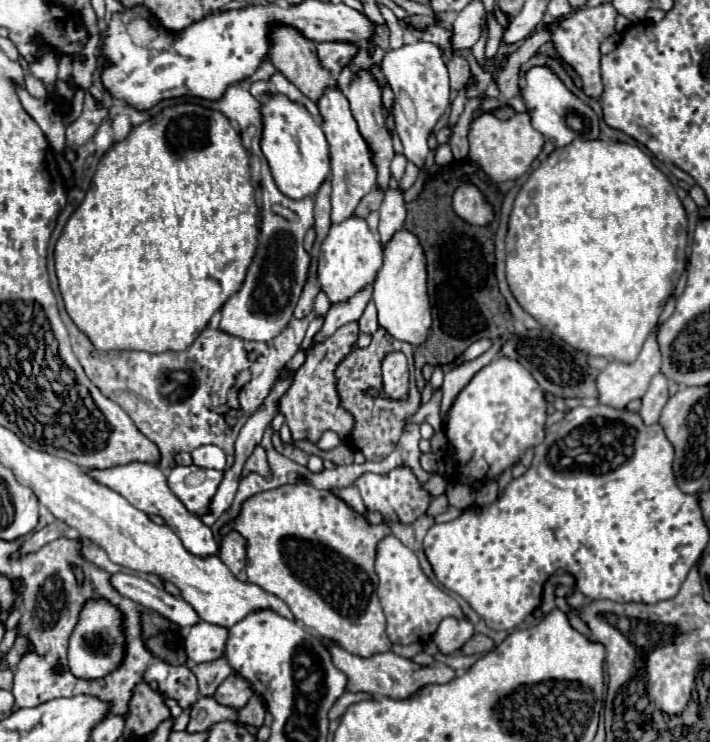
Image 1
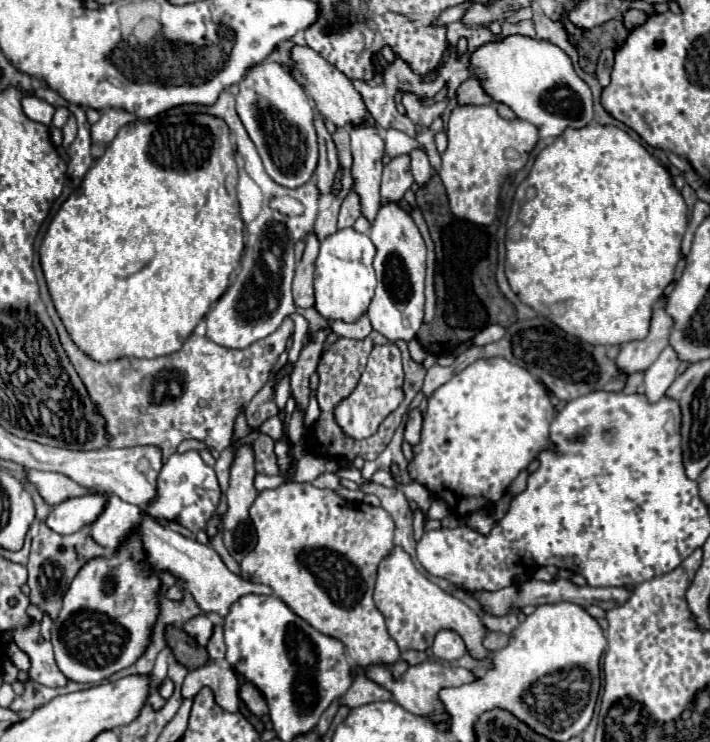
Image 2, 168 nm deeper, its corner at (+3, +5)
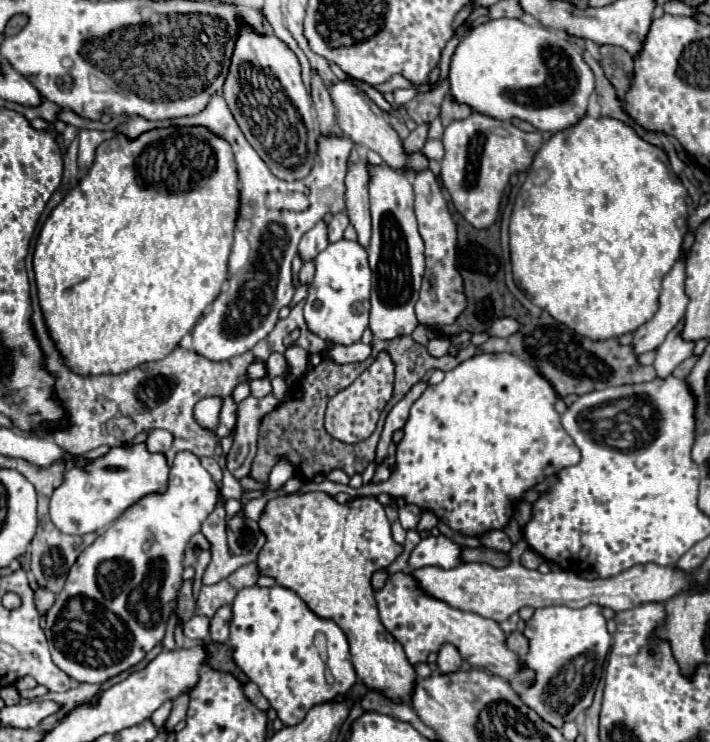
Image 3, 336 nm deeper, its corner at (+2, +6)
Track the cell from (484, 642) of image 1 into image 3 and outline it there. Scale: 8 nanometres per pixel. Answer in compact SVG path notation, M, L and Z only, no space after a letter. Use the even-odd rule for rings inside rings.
M514 631L514 633L510 633L510 635L506 637L506 647L508 647L510 651L514 651L518 657L522 657L522 655L524 655L524 649L528 649L528 639L526 639L522 633Z

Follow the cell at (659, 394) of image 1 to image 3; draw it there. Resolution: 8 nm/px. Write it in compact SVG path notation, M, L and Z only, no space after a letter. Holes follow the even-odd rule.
M682 321L668 333L666 341L660 345L660 349L656 351L656 361L654 361L654 369L658 379L666 379L668 375L672 375L672 371L686 359L692 355L692 347L694 343L684 341L680 337L680 329L682 329Z

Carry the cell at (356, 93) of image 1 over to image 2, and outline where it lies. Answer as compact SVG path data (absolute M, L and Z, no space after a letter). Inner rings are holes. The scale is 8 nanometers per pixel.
M363 122L351 128L351 154L351 176L355 178L353 190L359 194L361 200L361 216L373 222L381 204L381 158L385 154L385 142L373 122Z

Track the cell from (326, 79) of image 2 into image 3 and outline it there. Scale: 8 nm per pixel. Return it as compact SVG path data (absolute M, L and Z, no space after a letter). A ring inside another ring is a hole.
M338 81L338 83L330 85L328 89L330 89L332 103L336 107L336 123L354 143L376 151L386 161L386 165L390 165L392 169L408 167L410 171L416 171L416 169L426 169L428 167L428 159L422 153L414 153L412 157L404 157L404 149L400 149L400 137L388 125L388 121L384 117L384 111L380 111L380 107L376 103L372 103L366 97L366 93L362 93L356 85L352 85L348 81Z

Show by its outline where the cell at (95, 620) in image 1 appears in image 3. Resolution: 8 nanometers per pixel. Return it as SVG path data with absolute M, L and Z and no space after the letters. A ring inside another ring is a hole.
M188 451L176 453L174 463L172 463L172 467L170 467L170 477L168 477L168 487L166 487L166 491L162 491L162 493L148 493L148 495L144 495L142 499L138 499L132 507L128 507L128 509L110 525L110 529L108 529L104 535L100 535L88 549L84 549L84 553L82 553L82 555L76 559L76 563L72 565L68 577L66 577L66 583L64 583L64 587L62 587L62 591L60 591L60 595L56 595L54 607L52 607L52 609L48 611L48 615L46 615L46 629L44 629L44 633L46 633L46 639L48 639L48 643L50 643L50 653L52 653L52 661L56 663L56 667L60 667L68 677L74 677L74 679L80 681L80 683L98 683L98 685L100 685L100 683L108 681L110 677L116 677L116 675L120 675L122 671L132 669L136 663L140 663L140 661L146 657L148 651L152 651L152 649L162 641L162 637L164 637L164 633L166 633L168 615L170 615L170 611L176 609L176 595L178 595L178 589L180 589L180 585L182 585L182 571L184 571L184 567L182 567L182 557L184 557L186 543L188 543L188 539L190 539L194 533L200 531L200 525L204 523L204 519L214 511L216 501L218 501L218 487L216 487L212 475L202 467L200 459L198 459L194 453L188 453Z

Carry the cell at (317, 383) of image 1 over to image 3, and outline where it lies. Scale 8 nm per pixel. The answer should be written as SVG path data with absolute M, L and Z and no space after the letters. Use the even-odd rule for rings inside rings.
M298 345L288 347L286 353L284 353L284 357L286 357L288 365L292 367L292 373L294 373L294 375L304 375L306 361L308 361L308 353L306 353L302 347L298 347Z

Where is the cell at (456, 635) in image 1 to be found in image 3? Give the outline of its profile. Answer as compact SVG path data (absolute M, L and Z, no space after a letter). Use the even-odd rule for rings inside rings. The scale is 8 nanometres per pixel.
M446 643L440 647L438 651L438 667L442 673L452 673L456 669L460 669L462 665L462 657L458 653L458 649L452 643Z

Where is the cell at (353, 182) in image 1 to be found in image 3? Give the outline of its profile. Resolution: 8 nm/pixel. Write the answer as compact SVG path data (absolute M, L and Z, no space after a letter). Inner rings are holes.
M318 221L300 241L298 253L302 257L302 261L310 261L314 259L320 251L324 251L328 247L328 225L326 221Z

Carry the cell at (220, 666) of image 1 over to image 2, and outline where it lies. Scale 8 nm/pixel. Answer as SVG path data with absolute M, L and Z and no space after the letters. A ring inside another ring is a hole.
M215 626L213 636L207 644L207 652L213 662L219 662L225 658L225 642L223 642L223 626Z

